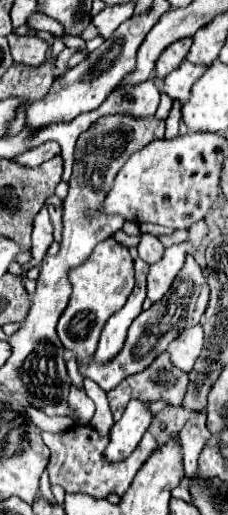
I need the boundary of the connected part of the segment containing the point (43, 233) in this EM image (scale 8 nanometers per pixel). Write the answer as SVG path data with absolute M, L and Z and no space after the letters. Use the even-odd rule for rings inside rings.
M46 206L38 212L38 216L34 218L34 230L32 230L32 260L22 264L22 270L28 272L30 268L38 266L40 260L44 258L48 246L52 244L52 224L50 224L50 218L48 218L48 210Z

